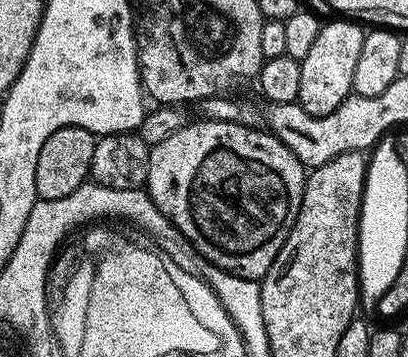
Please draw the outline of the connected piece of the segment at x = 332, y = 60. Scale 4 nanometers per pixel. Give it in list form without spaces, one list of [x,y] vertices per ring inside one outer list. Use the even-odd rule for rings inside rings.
[[[332,18],[329,22],[321,23],[318,39],[315,40],[314,46],[310,50],[310,54],[306,54],[306,58],[300,61],[300,69],[302,70],[302,90],[298,103],[306,110],[306,114],[311,116],[325,116],[334,110],[338,110],[338,106],[342,106],[342,102],[348,96],[353,95],[352,83],[354,82],[354,70],[358,63],[358,54],[362,54],[362,42],[364,41],[365,29],[360,29],[361,25],[352,18]]]

